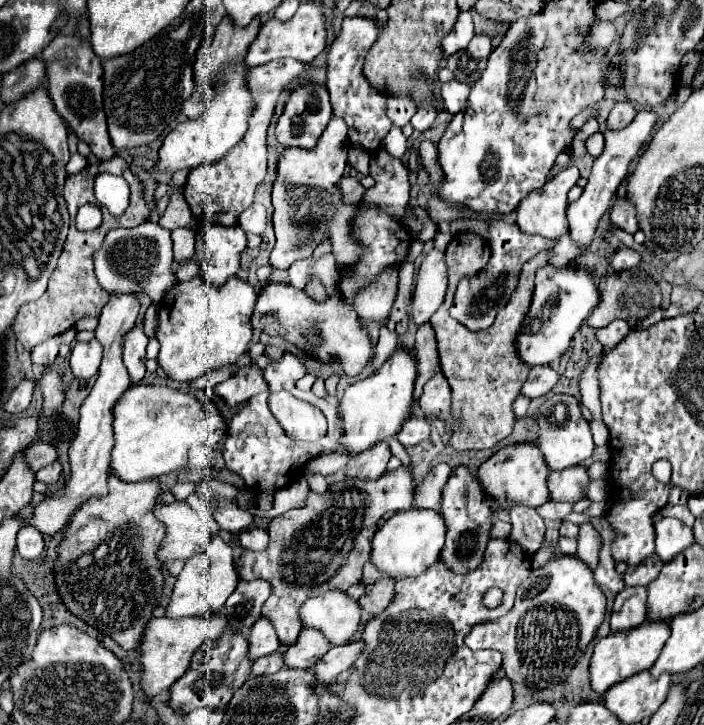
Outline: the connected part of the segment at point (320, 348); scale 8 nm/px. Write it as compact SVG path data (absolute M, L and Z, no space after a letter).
M270 282L258 296L256 308L252 312L252 328L284 336L292 344L298 344L308 354L314 354L322 362L340 356L342 368L348 376L358 376L372 356L372 344L366 328L360 326L360 318L352 306L348 306L340 296L332 296L326 302L314 302L306 292L292 288L290 284Z

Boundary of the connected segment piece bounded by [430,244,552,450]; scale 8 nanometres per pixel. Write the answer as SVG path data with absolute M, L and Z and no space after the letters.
M448 246L446 250L446 266L448 266L448 292L444 298L444 304L436 310L436 314L430 318L430 324L436 332L438 352L440 352L440 366L442 374L446 376L450 388L452 388L452 414L460 422L458 428L454 428L450 446L456 450L488 450L496 442L504 440L516 422L516 414L512 412L512 404L520 394L520 388L524 380L528 378L530 366L516 356L516 334L520 332L524 324L524 316L528 316L528 304L532 300L532 288L534 288L534 274L540 266L548 264L552 258L552 250L540 252L534 258L530 258L520 272L518 286L514 294L510 296L508 304L500 308L494 324L488 330L472 332L452 320L448 316L448 308L452 302L452 294L456 290L456 284L462 276L474 276L480 272L488 260L490 260L490 248L456 248Z

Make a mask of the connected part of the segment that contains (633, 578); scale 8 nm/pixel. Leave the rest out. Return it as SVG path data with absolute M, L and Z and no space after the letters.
M652 554L648 556L648 560L644 560L644 564L636 564L636 568L628 568L624 574L624 582L628 586L648 586L660 574L662 566L664 562L656 554Z

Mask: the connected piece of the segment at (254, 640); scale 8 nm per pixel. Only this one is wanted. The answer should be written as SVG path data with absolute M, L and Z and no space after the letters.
M264 618L256 620L256 624L252 626L252 632L248 636L248 642L250 642L248 656L252 660L266 656L266 654L272 654L280 648L280 642L276 640L276 630L272 628L272 622L264 620Z

